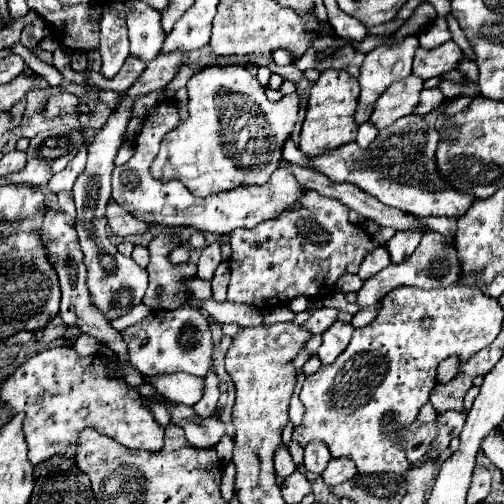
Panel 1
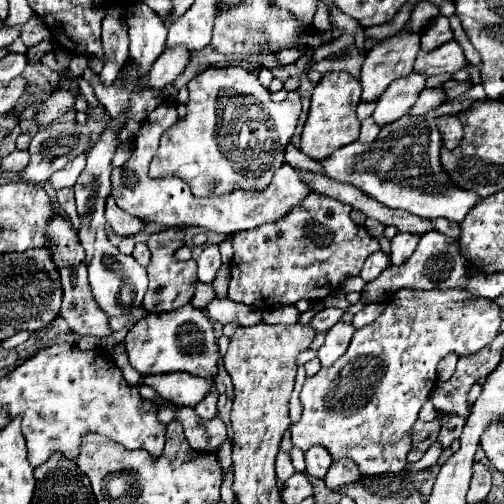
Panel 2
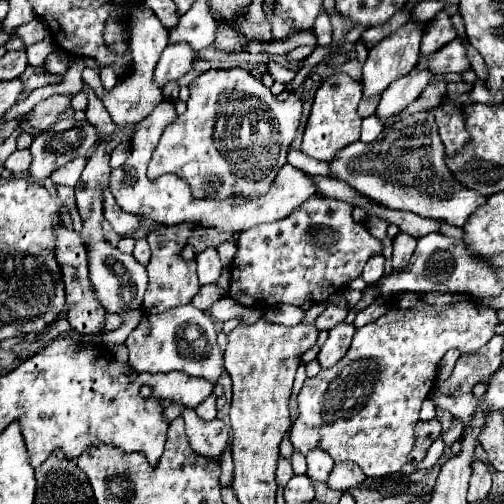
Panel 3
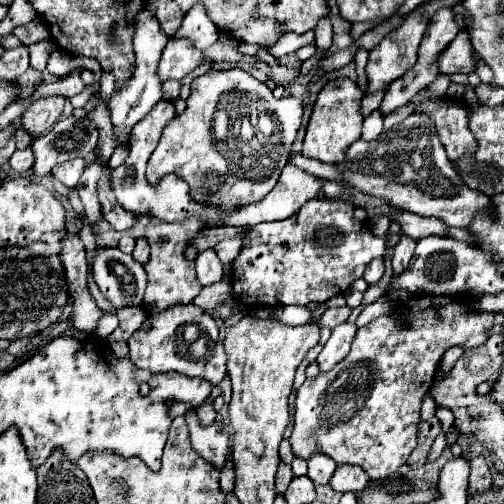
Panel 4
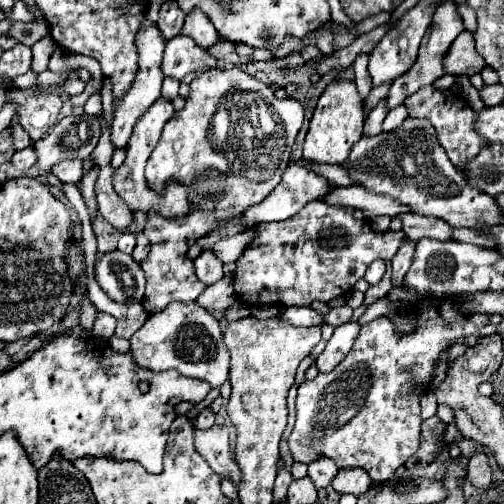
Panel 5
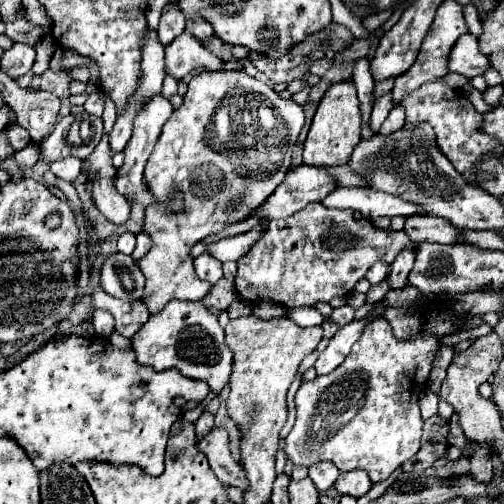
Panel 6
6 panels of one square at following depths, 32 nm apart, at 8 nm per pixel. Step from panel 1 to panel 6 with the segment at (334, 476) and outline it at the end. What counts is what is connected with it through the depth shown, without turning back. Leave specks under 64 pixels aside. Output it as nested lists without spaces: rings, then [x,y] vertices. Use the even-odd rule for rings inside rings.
[[[352,470],[352,472],[340,474],[340,478],[334,484],[334,488],[340,494],[348,494],[348,496],[354,496],[354,498],[362,498],[362,496],[366,496],[370,492],[372,482],[370,482],[370,478],[368,478],[366,472]]]

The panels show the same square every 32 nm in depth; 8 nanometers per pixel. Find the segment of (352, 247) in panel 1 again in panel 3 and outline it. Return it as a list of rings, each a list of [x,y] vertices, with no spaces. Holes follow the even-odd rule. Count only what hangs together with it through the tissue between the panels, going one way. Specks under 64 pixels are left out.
[[[316,194],[292,212],[292,216],[258,224],[238,234],[238,252],[230,266],[230,298],[250,308],[326,302],[328,296],[360,278],[364,264],[378,254],[382,254],[382,242],[368,228],[354,222],[352,204]]]

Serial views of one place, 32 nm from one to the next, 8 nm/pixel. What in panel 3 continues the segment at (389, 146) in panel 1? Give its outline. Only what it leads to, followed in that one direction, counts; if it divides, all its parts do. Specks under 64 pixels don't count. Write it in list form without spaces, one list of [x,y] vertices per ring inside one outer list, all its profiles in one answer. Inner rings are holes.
[[[434,112],[406,116],[380,132],[380,140],[354,142],[340,150],[340,156],[330,162],[332,174],[350,184],[360,194],[378,200],[386,208],[408,210],[424,218],[444,220],[452,226],[464,226],[468,216],[484,204],[486,196],[464,188],[450,172],[444,160],[444,146],[434,122]]]

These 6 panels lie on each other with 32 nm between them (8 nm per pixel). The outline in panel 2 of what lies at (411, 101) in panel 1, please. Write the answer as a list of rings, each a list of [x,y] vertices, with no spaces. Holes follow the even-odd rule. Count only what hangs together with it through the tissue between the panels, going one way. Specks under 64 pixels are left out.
[[[412,72],[412,76],[396,80],[396,84],[392,84],[392,88],[384,90],[384,94],[380,96],[372,118],[380,126],[386,126],[398,120],[418,100],[418,94],[424,88],[426,88],[426,76],[420,76],[416,72]]]

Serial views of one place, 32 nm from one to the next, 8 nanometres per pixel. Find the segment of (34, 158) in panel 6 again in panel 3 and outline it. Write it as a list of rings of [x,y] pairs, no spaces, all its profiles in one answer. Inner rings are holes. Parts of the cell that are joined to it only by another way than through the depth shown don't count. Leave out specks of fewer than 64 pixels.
[[[16,150],[4,164],[6,170],[10,170],[12,174],[22,174],[28,170],[28,164],[32,162],[32,154],[28,150]]]

